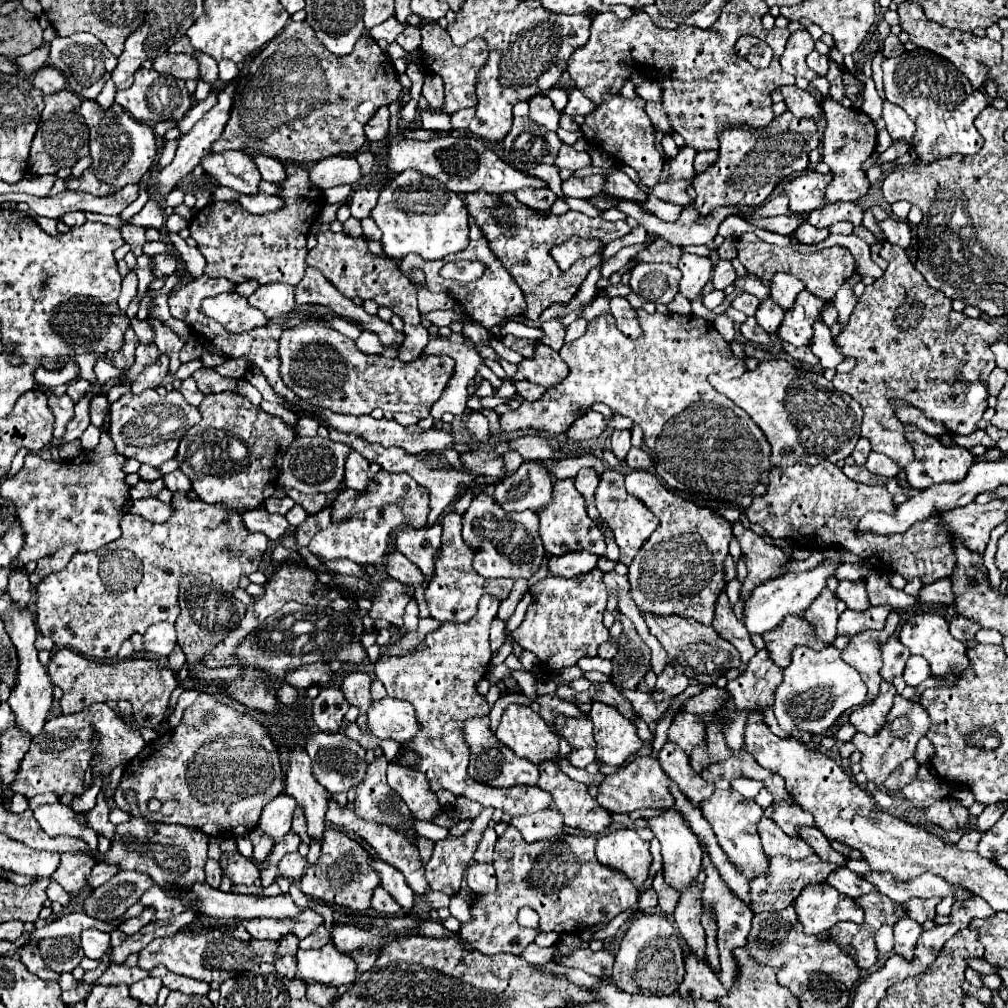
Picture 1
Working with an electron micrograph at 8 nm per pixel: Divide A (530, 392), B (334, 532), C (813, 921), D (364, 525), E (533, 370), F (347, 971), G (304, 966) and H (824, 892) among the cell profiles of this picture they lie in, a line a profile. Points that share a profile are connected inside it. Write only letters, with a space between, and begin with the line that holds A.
A
B D
C H
E
F G

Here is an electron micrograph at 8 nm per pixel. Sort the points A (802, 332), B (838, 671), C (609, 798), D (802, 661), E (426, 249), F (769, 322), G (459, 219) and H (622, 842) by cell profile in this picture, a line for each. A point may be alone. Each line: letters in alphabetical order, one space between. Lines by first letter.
A
B D
C
E G
F
H

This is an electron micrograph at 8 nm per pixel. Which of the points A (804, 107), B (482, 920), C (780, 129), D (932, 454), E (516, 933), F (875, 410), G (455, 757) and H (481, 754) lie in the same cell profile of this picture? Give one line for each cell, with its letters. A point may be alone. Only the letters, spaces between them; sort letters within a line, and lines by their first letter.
A
B E
C
D
F
G
H

